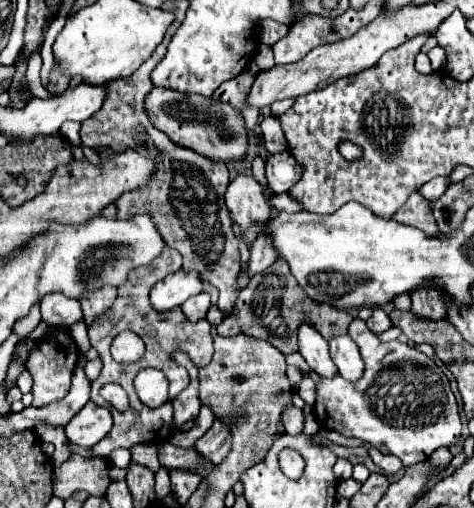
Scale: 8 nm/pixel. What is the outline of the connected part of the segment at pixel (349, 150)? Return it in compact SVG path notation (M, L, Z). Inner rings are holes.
M341 141L341 145L339 145L339 153L345 157L345 159L359 159L363 153L361 153L363 149L357 145L357 143L353 143L353 141Z

